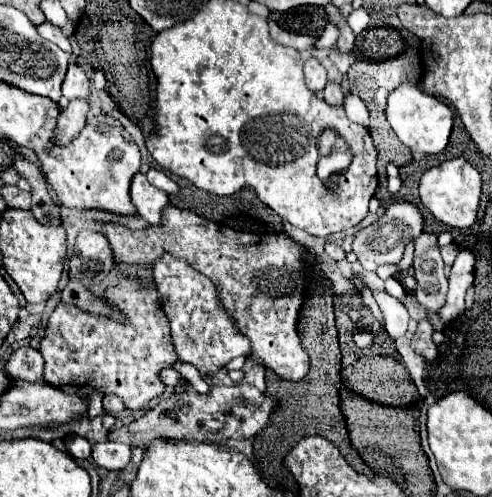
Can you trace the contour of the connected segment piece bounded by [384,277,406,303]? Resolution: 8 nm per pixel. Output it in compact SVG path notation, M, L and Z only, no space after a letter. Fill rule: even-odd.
M393 277L388 278L384 282L385 289L392 297L396 297L401 303L404 303L405 288Z

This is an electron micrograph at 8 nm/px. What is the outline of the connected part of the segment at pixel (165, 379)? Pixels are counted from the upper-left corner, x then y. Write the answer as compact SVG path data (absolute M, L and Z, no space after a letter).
M166 367L166 369L162 369L162 371L160 371L160 381L162 381L164 385L170 385L170 387L174 387L176 383L184 381L184 377L182 377L180 373L176 373L172 367Z

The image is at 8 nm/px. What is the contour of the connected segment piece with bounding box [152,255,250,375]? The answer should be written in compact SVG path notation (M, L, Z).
M164 255L152 269L152 277L156 281L156 291L160 295L162 311L168 317L172 343L182 361L196 365L200 373L212 373L226 365L234 357L242 357L248 353L250 345L246 337L236 333L230 317L220 309L216 287L188 267L186 261L176 261L170 255Z

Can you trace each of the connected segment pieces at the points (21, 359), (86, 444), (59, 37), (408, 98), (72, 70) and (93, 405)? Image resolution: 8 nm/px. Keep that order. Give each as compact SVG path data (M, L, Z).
M20 347L16 349L8 363L6 363L6 373L12 379L24 379L24 381L36 381L36 383L46 383L44 381L44 361L40 351L32 347Z
M68 435L64 437L64 445L66 451L74 457L74 459L88 459L92 453L92 445L86 437L78 437L78 435Z
M44 21L44 23L38 25L36 29L38 29L38 33L40 33L44 39L55 43L60 49L64 49L64 51L70 51L70 41L64 37L64 33L62 33L60 27Z
M400 85L388 97L386 117L402 143L410 147L410 151L418 151L424 155L436 155L444 151L444 147L448 145L448 137L450 137L452 121L454 121L454 113L446 103L422 93L416 85Z
M76 65L68 67L68 73L66 73L66 79L62 85L62 95L68 101L74 101L74 99L90 101L90 81L80 67L76 67Z
M94 391L94 393L88 397L88 401L90 401L88 417L96 417L96 415L100 415L100 413L102 413L102 393Z

